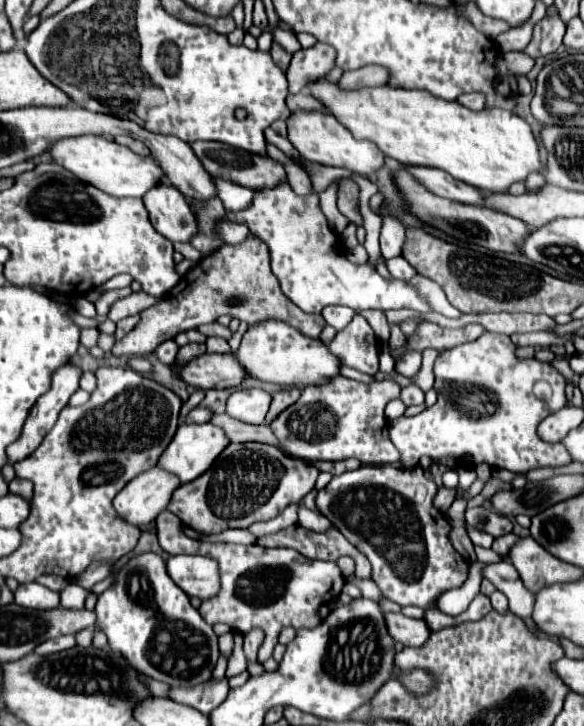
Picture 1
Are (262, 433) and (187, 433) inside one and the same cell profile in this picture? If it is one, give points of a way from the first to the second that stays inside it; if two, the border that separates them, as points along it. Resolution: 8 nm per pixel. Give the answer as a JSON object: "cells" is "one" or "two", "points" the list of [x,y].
{"cells":"two","points":[[210,421],[210,424],[223,430],[229,443]]}

